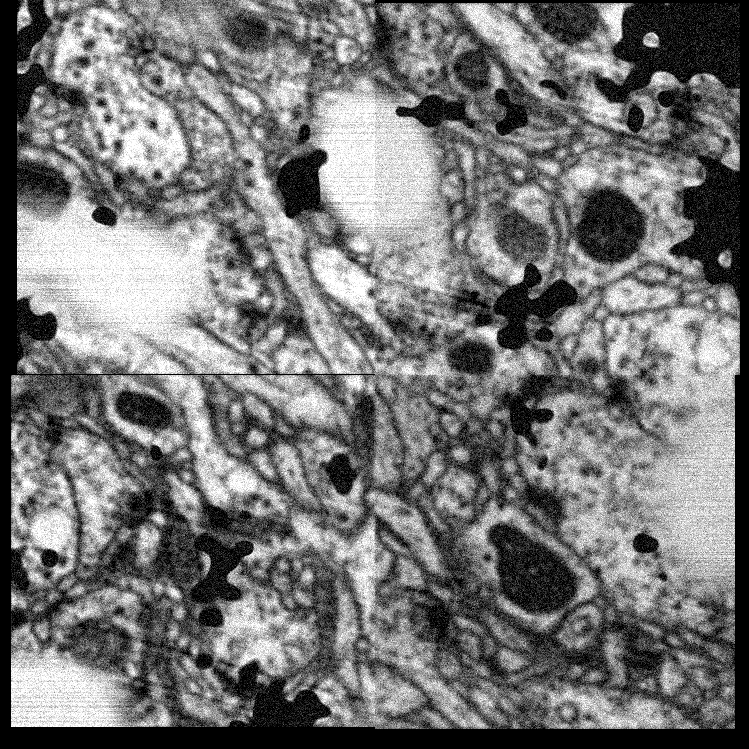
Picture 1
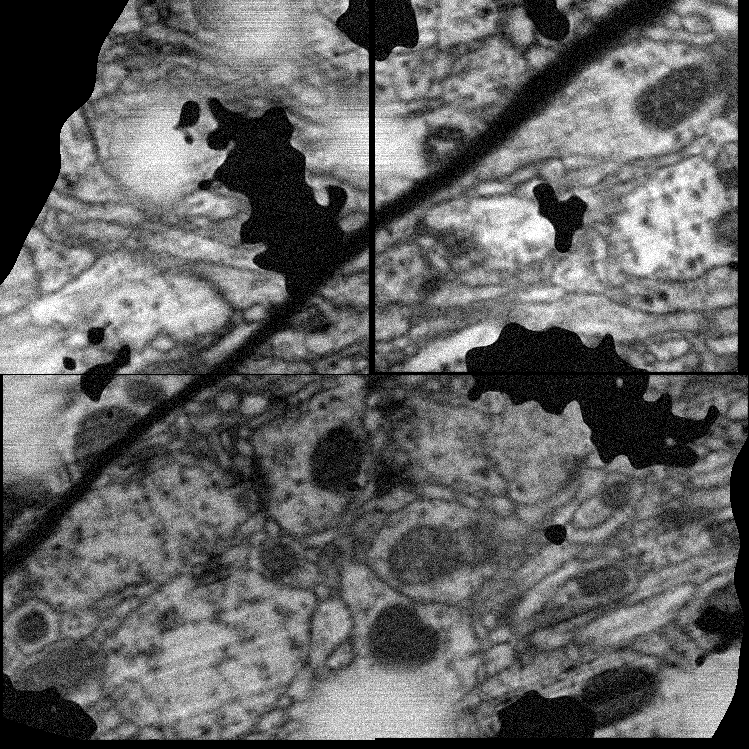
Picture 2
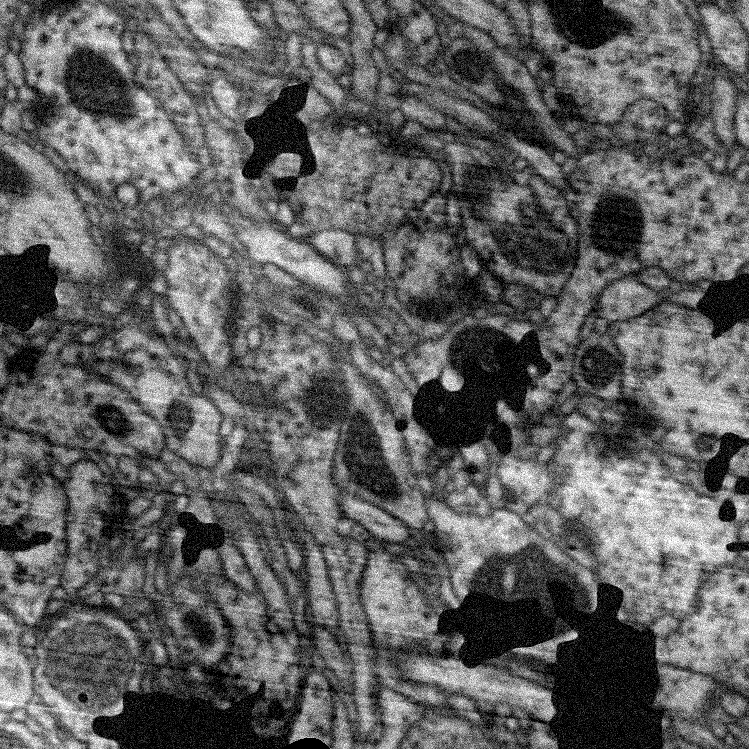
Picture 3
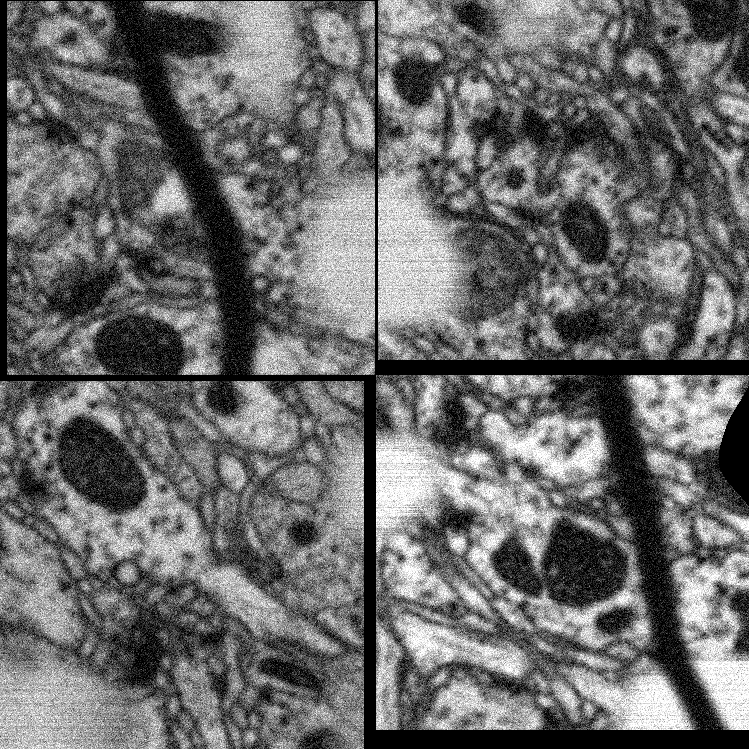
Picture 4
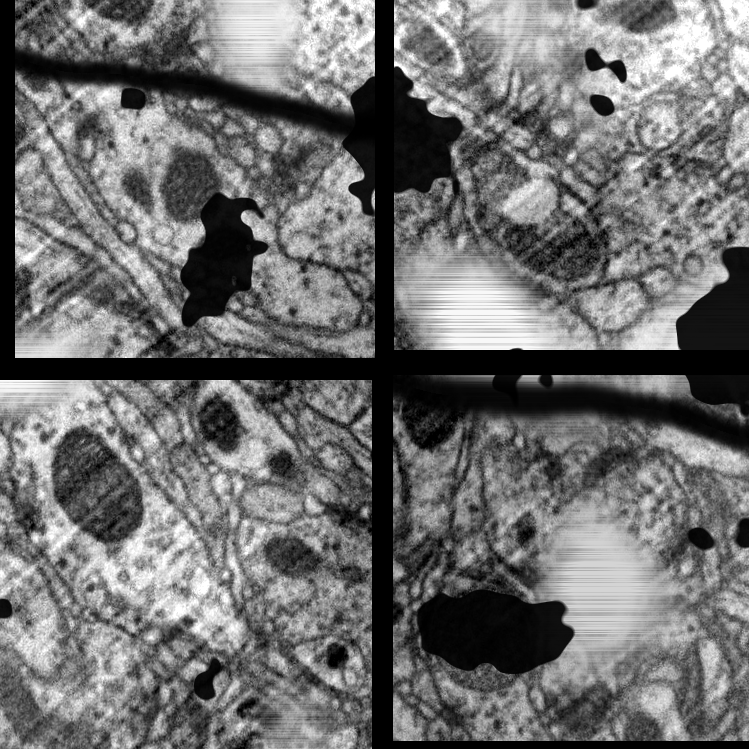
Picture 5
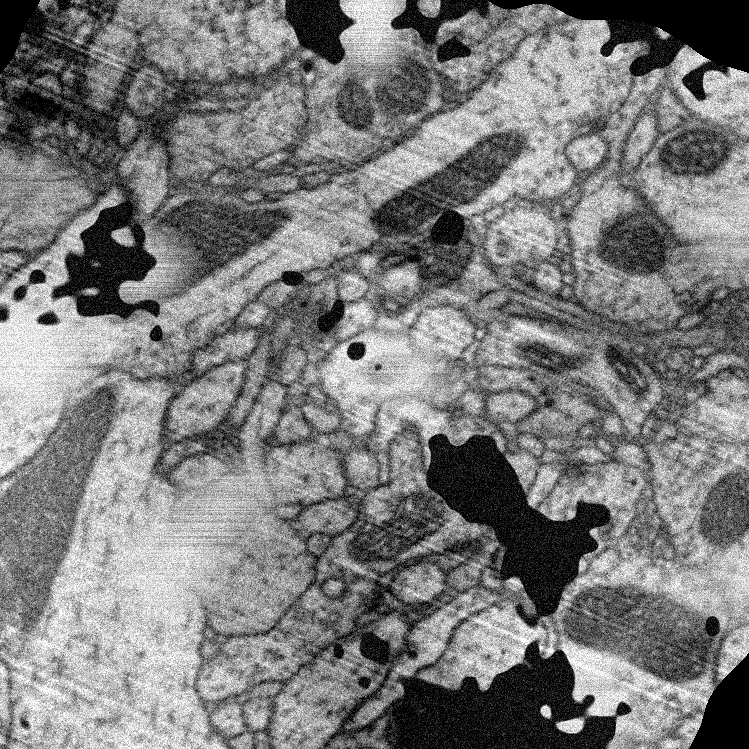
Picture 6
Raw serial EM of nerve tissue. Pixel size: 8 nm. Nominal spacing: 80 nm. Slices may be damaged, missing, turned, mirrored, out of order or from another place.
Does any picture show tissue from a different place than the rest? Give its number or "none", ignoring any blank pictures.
6

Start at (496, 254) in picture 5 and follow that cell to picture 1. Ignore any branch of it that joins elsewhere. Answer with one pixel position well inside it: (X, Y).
(513, 234)

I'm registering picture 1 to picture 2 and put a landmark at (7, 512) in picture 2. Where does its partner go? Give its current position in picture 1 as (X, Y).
(640, 647)

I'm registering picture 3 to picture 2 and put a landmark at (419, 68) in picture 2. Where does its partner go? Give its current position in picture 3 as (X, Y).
(67, 473)

